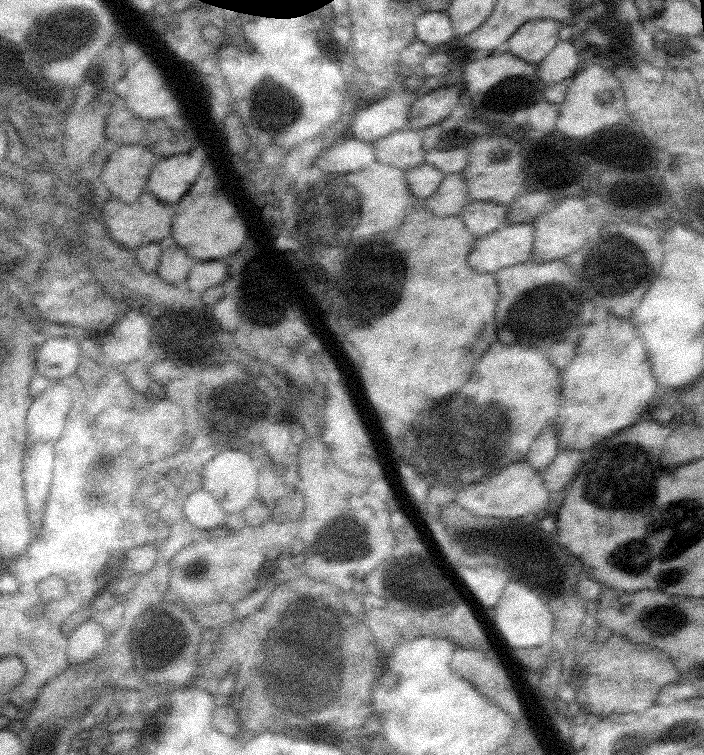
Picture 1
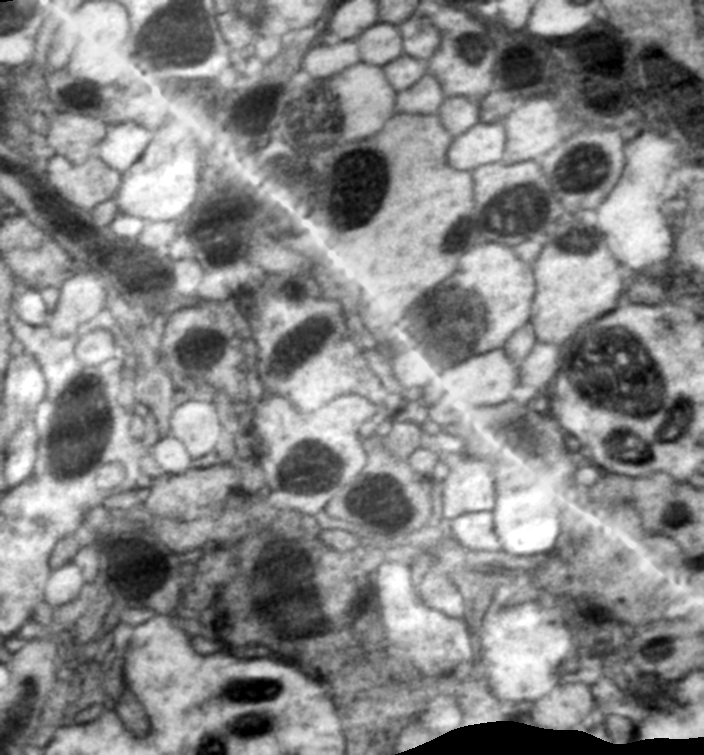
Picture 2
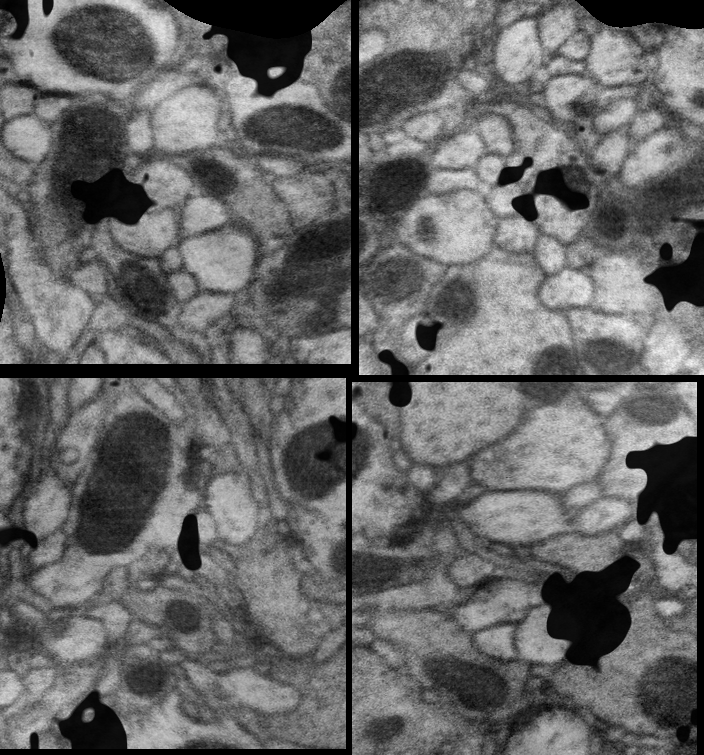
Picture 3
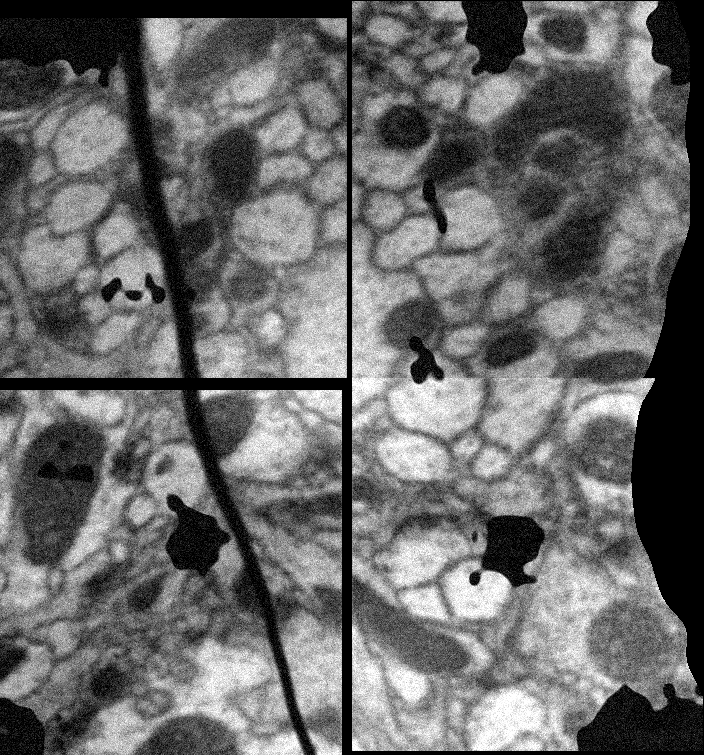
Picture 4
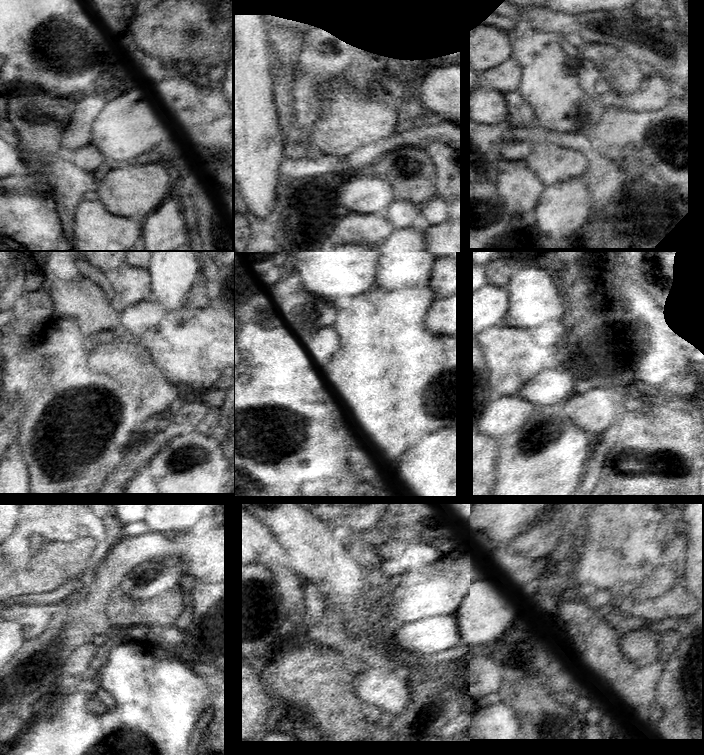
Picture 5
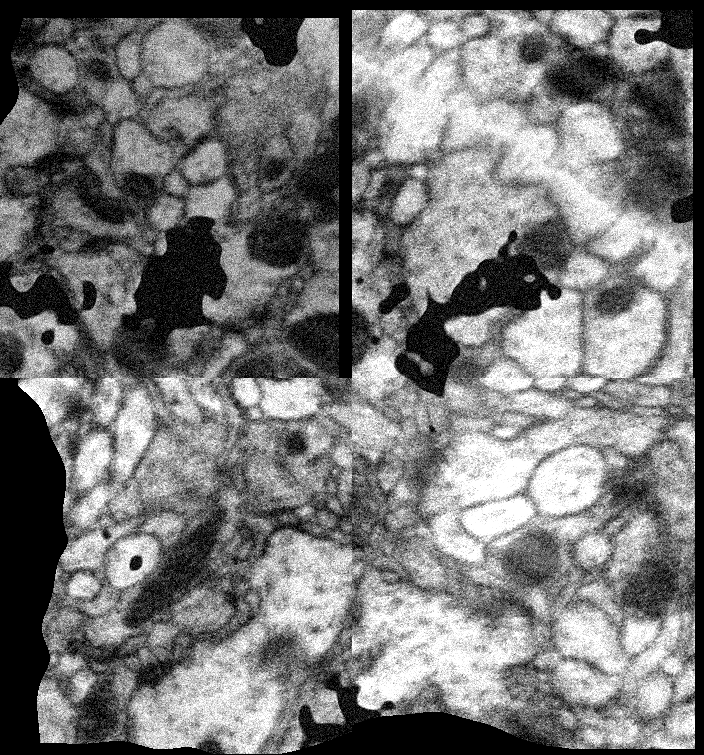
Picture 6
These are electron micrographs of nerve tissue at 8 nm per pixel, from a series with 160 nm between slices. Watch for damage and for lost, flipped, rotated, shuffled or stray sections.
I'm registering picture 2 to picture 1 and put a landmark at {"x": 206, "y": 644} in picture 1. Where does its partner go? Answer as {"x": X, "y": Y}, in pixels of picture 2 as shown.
{"x": 183, "y": 578}

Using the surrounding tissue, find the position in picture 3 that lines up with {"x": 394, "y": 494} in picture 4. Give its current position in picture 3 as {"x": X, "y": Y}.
{"x": 474, "y": 552}

